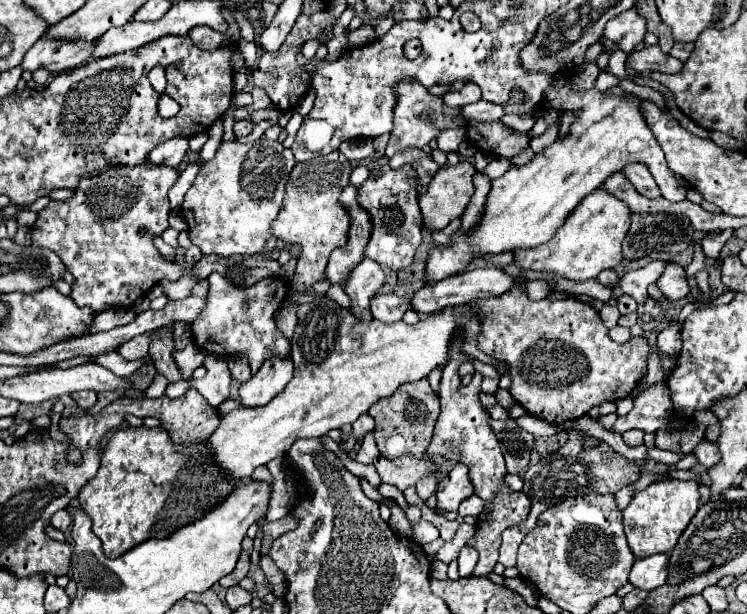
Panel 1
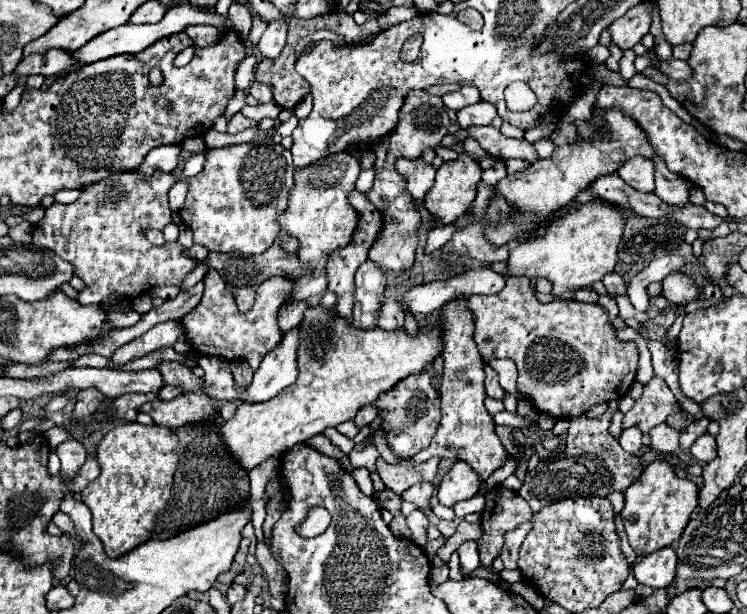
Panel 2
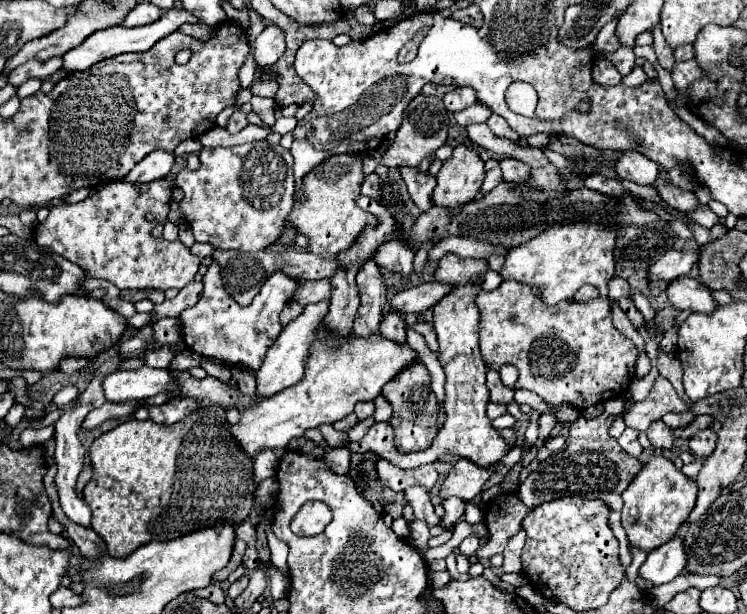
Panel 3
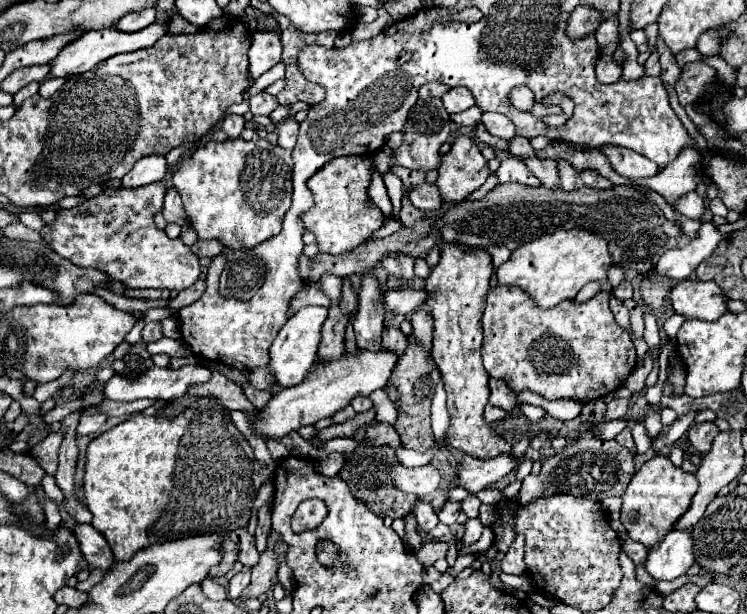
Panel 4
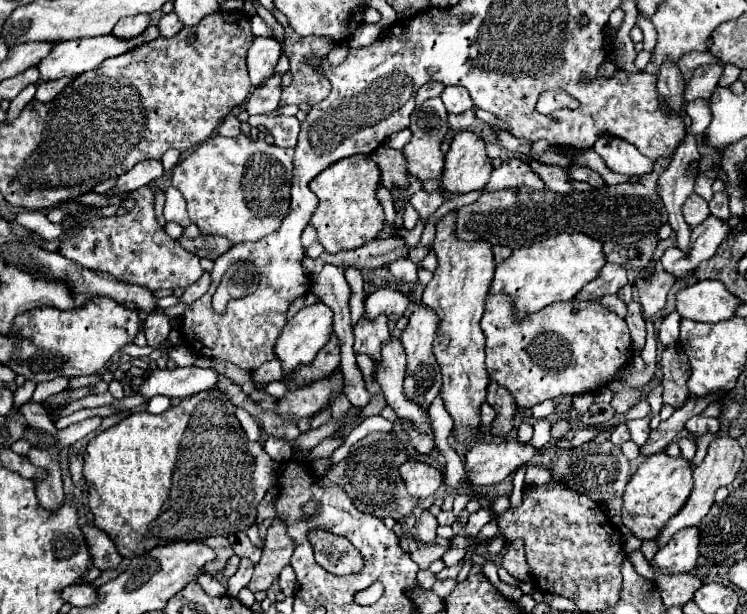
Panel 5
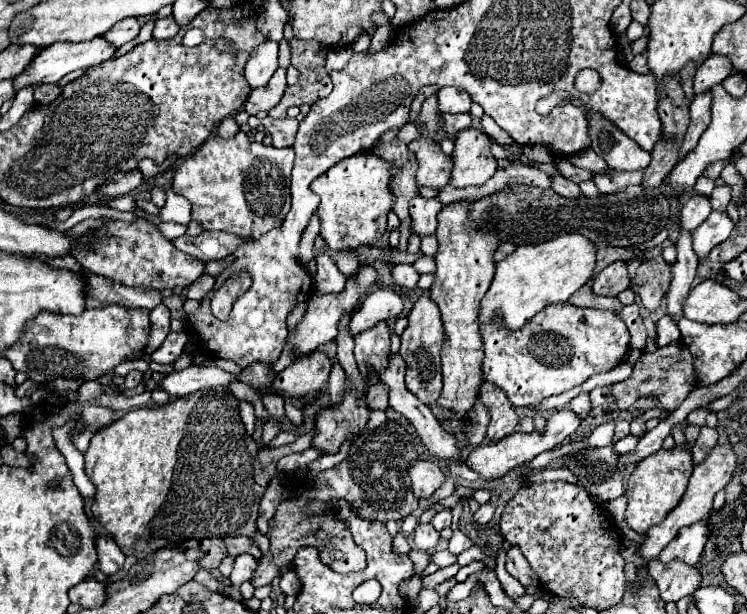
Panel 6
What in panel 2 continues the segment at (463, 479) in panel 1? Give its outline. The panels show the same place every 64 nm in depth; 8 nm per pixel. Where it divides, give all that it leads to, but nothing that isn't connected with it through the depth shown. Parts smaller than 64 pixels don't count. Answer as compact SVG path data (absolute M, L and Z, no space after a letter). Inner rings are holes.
M456 462L438 486L438 500L440 500L440 504L452 508L456 502L476 496L478 488L480 488L478 484L480 484L480 478L468 464Z

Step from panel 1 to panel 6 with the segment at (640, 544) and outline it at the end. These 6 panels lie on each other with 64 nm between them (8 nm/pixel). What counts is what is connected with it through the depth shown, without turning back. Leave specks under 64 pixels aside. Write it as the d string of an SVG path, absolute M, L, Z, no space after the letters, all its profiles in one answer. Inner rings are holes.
M678 446L672 452L660 450L652 456L644 458L642 462L638 462L636 470L632 472L632 476L628 480L628 488L624 492L624 496L628 500L624 520L628 522L628 526L638 534L646 534L650 526L660 524L660 520L664 520L664 516L672 508L676 508L676 504L682 500L684 488L688 486L688 478L692 474L692 468L694 468L692 454Z

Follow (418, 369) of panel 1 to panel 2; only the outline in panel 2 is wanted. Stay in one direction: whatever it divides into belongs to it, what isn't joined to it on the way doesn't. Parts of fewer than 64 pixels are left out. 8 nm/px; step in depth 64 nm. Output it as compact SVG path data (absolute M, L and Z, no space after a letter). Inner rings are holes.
M306 308L300 322L298 380L264 404L242 402L234 416L220 426L228 452L252 470L268 458L280 458L296 442L322 434L330 426L354 420L356 412L372 404L382 392L392 390L400 380L426 370L442 354L440 324L422 326L412 338L400 330L362 330L340 318L334 308Z

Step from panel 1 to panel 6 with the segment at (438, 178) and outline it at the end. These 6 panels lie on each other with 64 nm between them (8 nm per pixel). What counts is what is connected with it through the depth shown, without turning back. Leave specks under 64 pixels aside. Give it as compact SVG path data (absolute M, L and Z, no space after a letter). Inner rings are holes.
M474 128L456 134L452 152L452 182L454 188L482 186L496 172L496 158L490 154L490 138Z

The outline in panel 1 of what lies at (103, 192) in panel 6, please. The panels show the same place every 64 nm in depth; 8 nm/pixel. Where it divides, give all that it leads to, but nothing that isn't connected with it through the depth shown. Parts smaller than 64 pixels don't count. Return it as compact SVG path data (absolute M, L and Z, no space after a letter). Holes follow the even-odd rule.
M172 138L166 140L164 144L160 144L158 148L154 148L148 156L148 160L152 164L166 164L166 166L178 166L186 152L188 152L188 138Z

